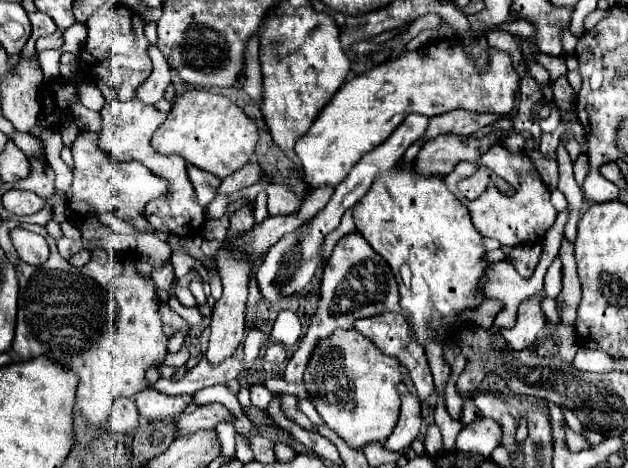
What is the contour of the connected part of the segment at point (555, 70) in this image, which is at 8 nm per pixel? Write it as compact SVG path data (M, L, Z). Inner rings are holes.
M539 54L537 62L541 66L545 66L545 70L549 72L551 80L557 80L559 76L567 74L567 66L565 66L565 58L563 56L549 56L549 54Z

